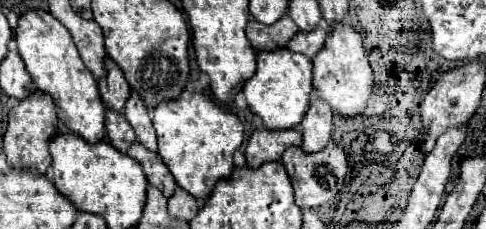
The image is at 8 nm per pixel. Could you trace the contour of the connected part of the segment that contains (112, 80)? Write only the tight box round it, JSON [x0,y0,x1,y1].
[98,59,130,113]

